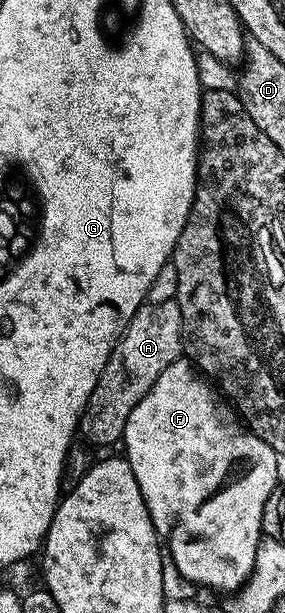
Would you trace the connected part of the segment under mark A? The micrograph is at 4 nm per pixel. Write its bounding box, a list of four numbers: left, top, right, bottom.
[78,301,183,446]

